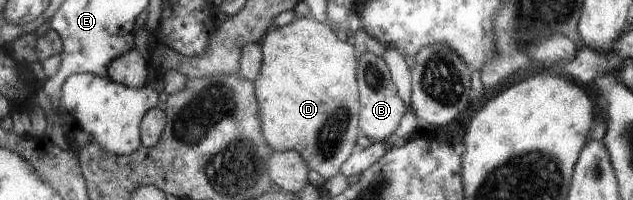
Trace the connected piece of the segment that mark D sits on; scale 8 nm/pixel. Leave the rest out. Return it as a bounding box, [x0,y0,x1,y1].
[255,16,362,180]

